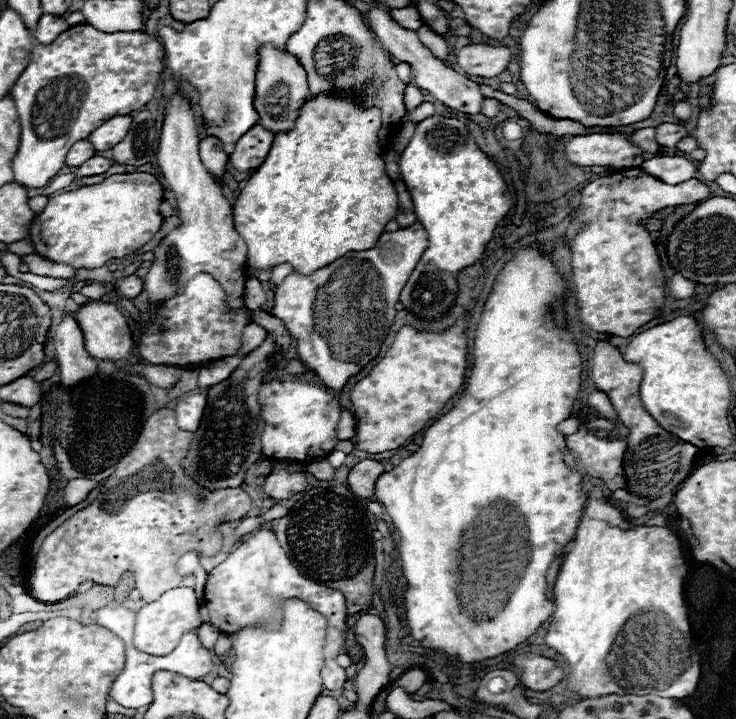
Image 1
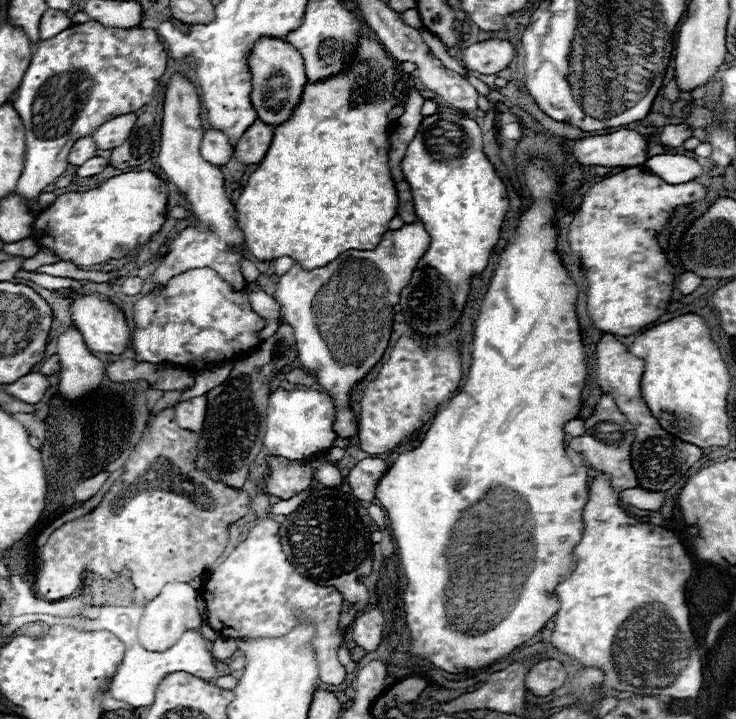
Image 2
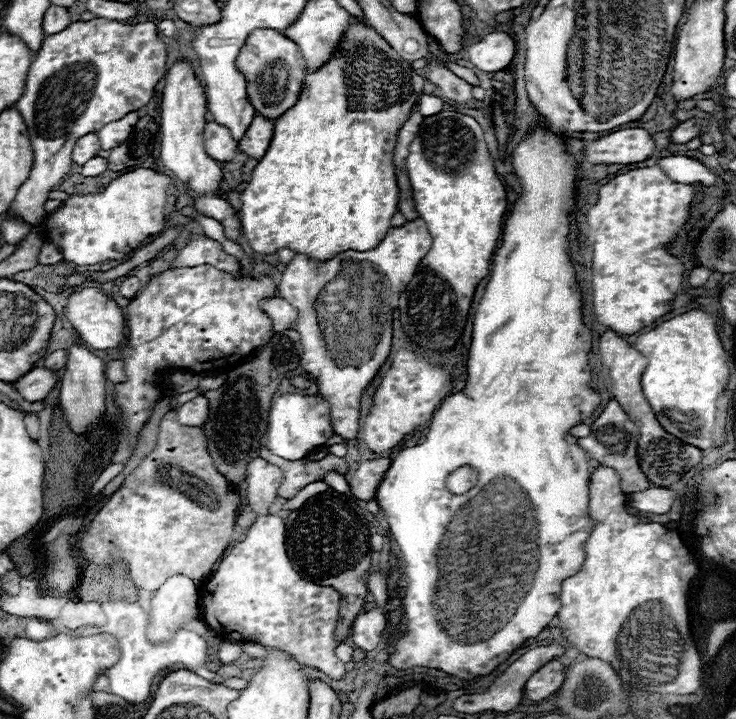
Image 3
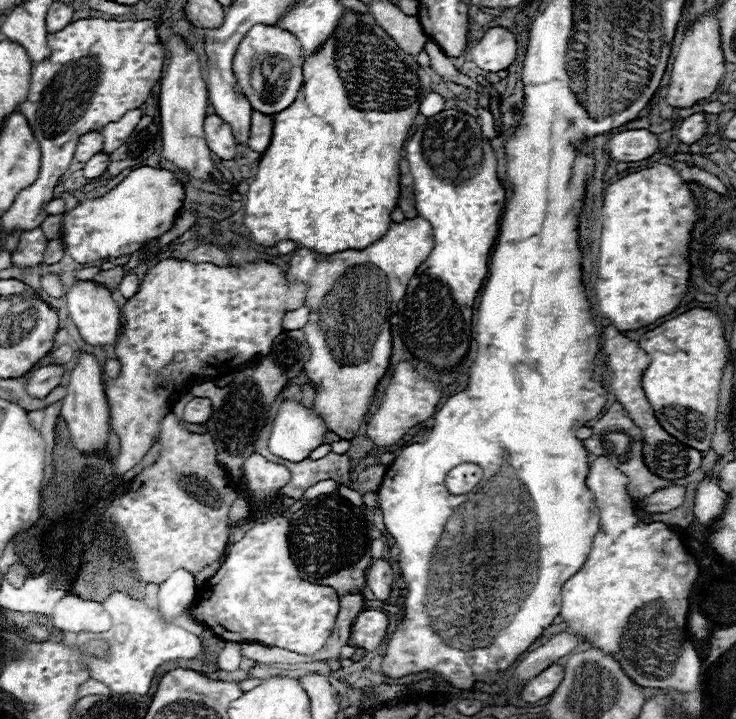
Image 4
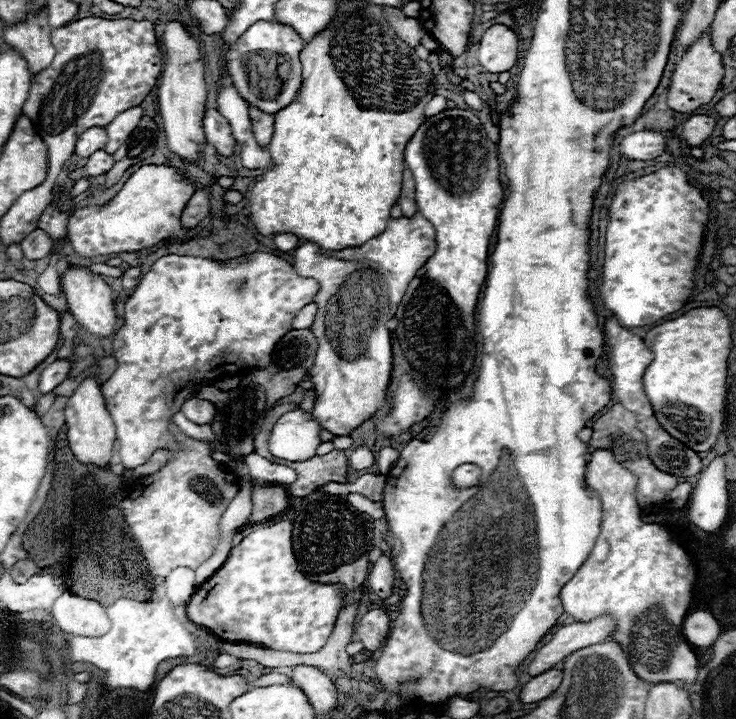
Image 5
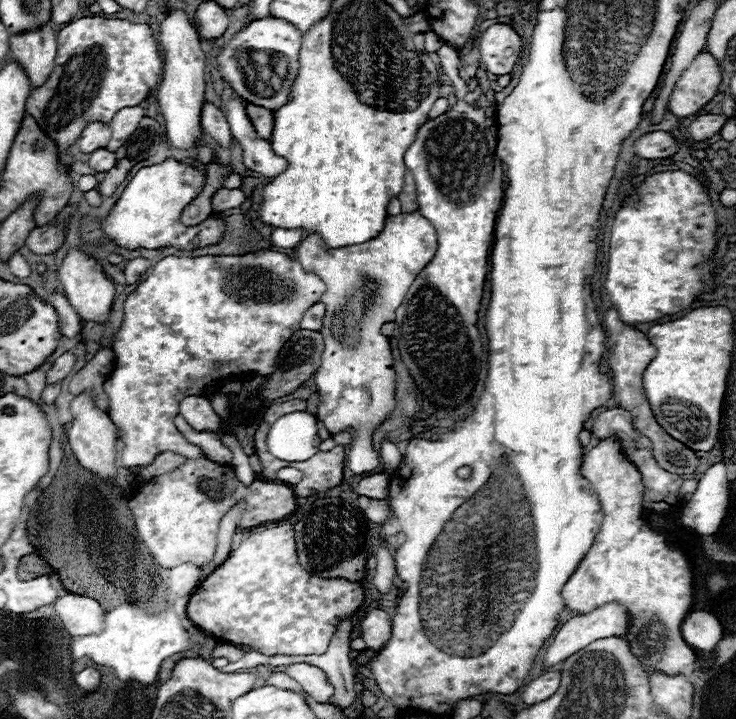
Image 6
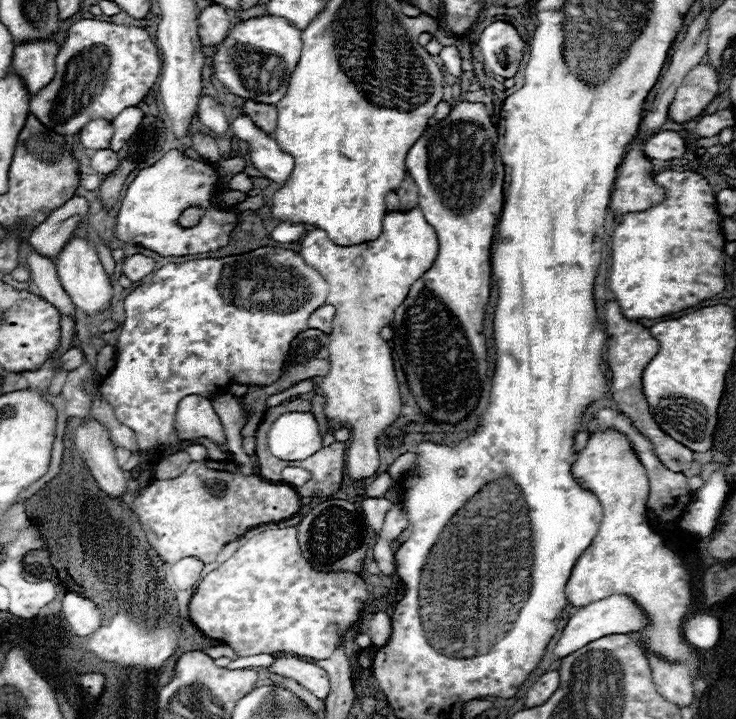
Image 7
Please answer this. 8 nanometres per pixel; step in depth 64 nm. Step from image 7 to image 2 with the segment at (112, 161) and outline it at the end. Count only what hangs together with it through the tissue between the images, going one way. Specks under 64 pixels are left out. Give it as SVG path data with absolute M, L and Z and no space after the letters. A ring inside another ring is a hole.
M94 156L90 160L86 160L86 164L78 166L78 176L96 176L100 174L104 168L108 166L108 160L106 158L100 158L100 156Z

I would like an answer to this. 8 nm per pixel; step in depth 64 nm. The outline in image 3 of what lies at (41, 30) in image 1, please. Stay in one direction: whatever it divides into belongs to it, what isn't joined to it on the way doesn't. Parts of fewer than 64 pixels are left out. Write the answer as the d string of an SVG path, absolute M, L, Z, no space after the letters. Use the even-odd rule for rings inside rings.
M50 6L46 10L46 16L44 16L44 22L42 22L42 28L46 34L56 34L56 32L62 32L64 28L68 28L72 24L70 20L70 12L62 6Z

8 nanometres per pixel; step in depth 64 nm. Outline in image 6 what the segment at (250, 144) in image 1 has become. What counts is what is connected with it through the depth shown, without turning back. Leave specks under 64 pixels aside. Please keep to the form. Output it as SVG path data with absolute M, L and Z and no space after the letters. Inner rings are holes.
M246 104L246 114L250 116L256 132L262 136L262 138L272 138L272 130L274 130L274 112L268 110L268 108L262 108L262 106L256 106L256 104Z

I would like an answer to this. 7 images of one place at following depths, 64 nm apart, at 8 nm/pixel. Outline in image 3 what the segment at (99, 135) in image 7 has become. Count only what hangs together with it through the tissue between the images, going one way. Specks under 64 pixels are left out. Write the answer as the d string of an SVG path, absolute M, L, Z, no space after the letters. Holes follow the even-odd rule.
M86 134L82 136L72 152L72 160L76 164L86 164L86 160L90 160L90 156L96 156L100 150L100 140L96 134Z

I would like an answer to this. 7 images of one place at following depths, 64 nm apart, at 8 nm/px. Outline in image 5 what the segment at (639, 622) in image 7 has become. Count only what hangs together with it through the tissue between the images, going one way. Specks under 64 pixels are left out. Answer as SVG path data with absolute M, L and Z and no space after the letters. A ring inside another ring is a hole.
M598 616L590 622L574 620L566 626L562 626L558 632L554 632L552 640L534 652L534 658L530 660L526 672L532 676L542 674L542 672L554 668L554 664L562 662L572 652L606 640L612 630L614 630L614 622L610 616Z

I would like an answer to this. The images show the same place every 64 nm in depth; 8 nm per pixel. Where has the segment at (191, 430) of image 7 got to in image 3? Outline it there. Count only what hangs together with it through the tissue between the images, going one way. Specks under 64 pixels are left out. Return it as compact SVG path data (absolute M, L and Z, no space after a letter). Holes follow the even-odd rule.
M196 396L178 410L178 422L182 426L200 426L206 420L208 420L208 400L204 396Z

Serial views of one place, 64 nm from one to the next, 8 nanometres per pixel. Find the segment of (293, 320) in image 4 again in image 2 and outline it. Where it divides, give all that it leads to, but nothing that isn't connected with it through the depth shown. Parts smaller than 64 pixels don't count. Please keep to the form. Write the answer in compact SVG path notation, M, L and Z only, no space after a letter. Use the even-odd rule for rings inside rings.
M252 282L250 286L252 286L252 290L254 290L254 292L250 294L250 302L252 302L254 312L258 312L260 316L264 316L264 318L268 320L268 326L260 332L260 338L266 340L266 338L270 338L270 336L278 330L280 322L284 320L284 318L282 318L282 310L280 310L278 300L272 298L272 296L268 296L266 292L262 292L256 282Z

